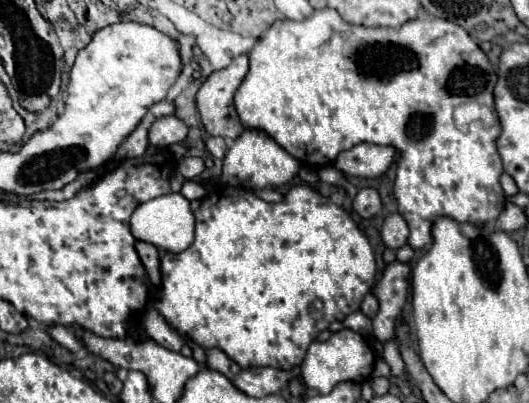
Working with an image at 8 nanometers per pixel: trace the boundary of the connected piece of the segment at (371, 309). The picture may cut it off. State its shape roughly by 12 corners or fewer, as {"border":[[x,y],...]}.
{"border":[[369,292],[361,302],[361,312],[375,318],[379,310],[377,298]]}

